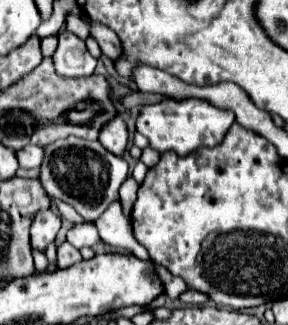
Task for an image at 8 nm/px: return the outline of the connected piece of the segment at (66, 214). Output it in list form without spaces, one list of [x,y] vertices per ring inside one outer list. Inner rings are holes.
[[[50,197],[50,201],[55,204],[58,204],[58,210],[60,210],[60,216],[64,218],[64,220],[68,220],[68,222],[72,222],[72,224],[84,224],[84,222],[88,222],[88,220],[84,220],[84,218],[80,218],[78,216],[78,212],[70,206],[70,204],[64,204],[64,202],[60,200],[56,200]]]

